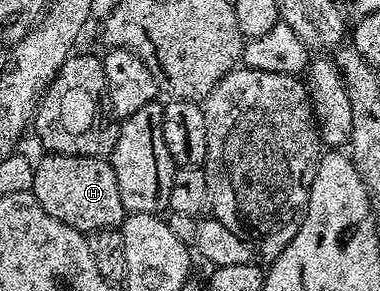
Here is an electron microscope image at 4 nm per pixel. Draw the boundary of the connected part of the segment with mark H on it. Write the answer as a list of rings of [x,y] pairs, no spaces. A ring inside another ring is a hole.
[[[55,154],[55,162],[59,162],[59,166],[55,168],[59,168],[59,172],[63,170],[63,180],[55,180],[59,182],[59,186],[51,186],[51,188],[43,186],[43,190],[35,193],[48,212],[52,212],[54,216],[60,216],[66,222],[71,219],[73,212],[79,212],[79,222],[76,227],[86,234],[95,234],[95,226],[100,226],[101,229],[117,230],[124,225],[127,209],[119,204],[125,204],[125,199],[121,193],[117,171],[113,169],[108,159],[96,156]],[[85,224],[93,224],[93,226],[84,226]]]

